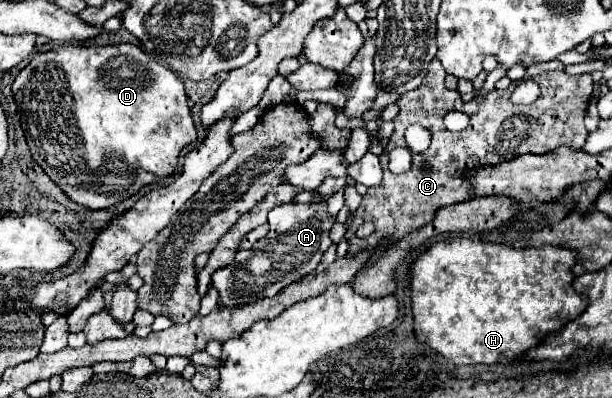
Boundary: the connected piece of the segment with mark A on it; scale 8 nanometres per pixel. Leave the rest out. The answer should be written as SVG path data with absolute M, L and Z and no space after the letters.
M288 202L284 206L276 206L276 210L268 214L268 224L270 230L262 240L258 240L250 250L238 250L232 266L228 264L224 270L216 270L216 274L212 274L212 286L220 294L220 308L236 308L260 298L272 298L288 284L308 276L332 244L328 232L334 218L326 206Z

